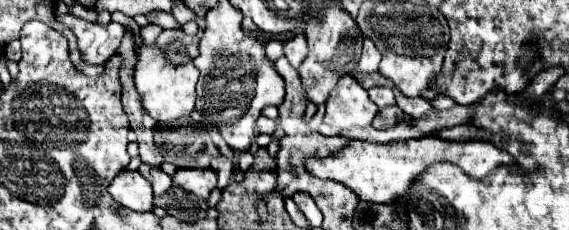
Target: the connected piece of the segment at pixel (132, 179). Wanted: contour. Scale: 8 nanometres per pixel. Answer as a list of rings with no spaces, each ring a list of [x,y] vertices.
[[[119,171],[109,183],[107,193],[123,207],[131,211],[151,211],[153,193],[151,183],[137,171]]]

